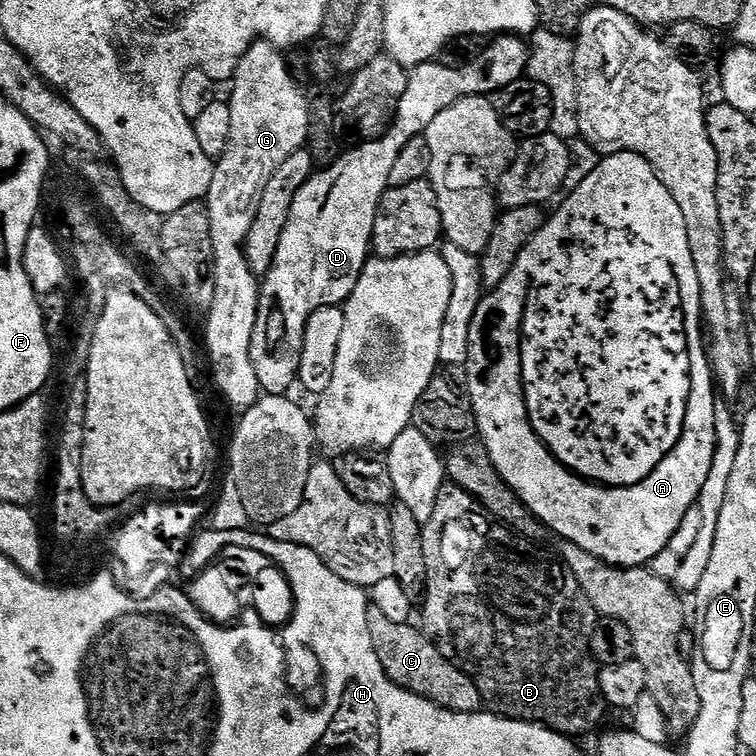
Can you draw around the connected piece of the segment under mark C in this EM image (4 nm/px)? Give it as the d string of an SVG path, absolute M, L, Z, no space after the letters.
M371 603L368 605L366 622L370 630L370 642L374 642L374 650L378 654L378 662L382 662L382 670L386 670L386 674L398 686L434 702L439 708L455 712L481 711L478 686L474 686L471 678L457 664L447 660L435 642L428 639L419 627L412 628L411 623L394 622Z

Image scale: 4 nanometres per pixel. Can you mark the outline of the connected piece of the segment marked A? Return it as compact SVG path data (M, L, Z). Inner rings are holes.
M621 150L605 155L605 160L573 190L568 196L568 201L549 215L544 225L531 242L518 254L513 269L496 288L491 289L481 299L478 310L474 314L474 322L470 322L470 354L468 355L468 385L470 386L470 398L476 415L476 426L479 439L484 449L490 454L493 466L502 474L502 478L520 496L520 500L527 506L544 525L549 533L557 532L560 540L568 540L574 546L586 550L586 554L594 554L604 564L612 564L616 568L638 568L647 566L656 555L667 549L670 538L682 526L682 518L691 508L697 507L700 499L702 486L706 486L706 474L710 474L710 466L714 462L714 450L716 449L716 406L718 403L717 393L714 391L714 377L710 363L710 352L706 347L706 336L700 333L702 328L702 313L700 310L700 287L698 286L698 274L694 271L694 258L690 258L690 238L686 238L686 218L682 218L682 210L678 210L678 202L662 186L662 182L656 176L656 171L644 161L637 152Z

